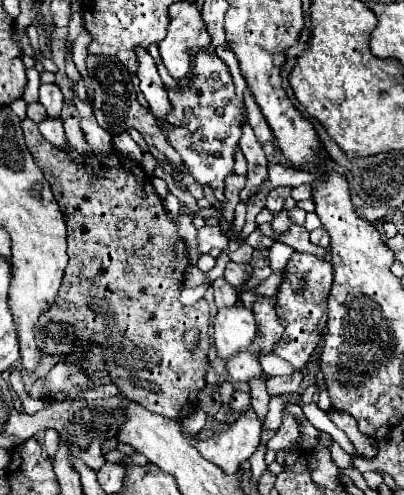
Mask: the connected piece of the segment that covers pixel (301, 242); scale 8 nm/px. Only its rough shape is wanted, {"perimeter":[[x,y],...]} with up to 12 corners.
{"perimeter":[[291,226],[278,241],[296,251],[328,257],[324,247],[310,243],[303,226]]}

